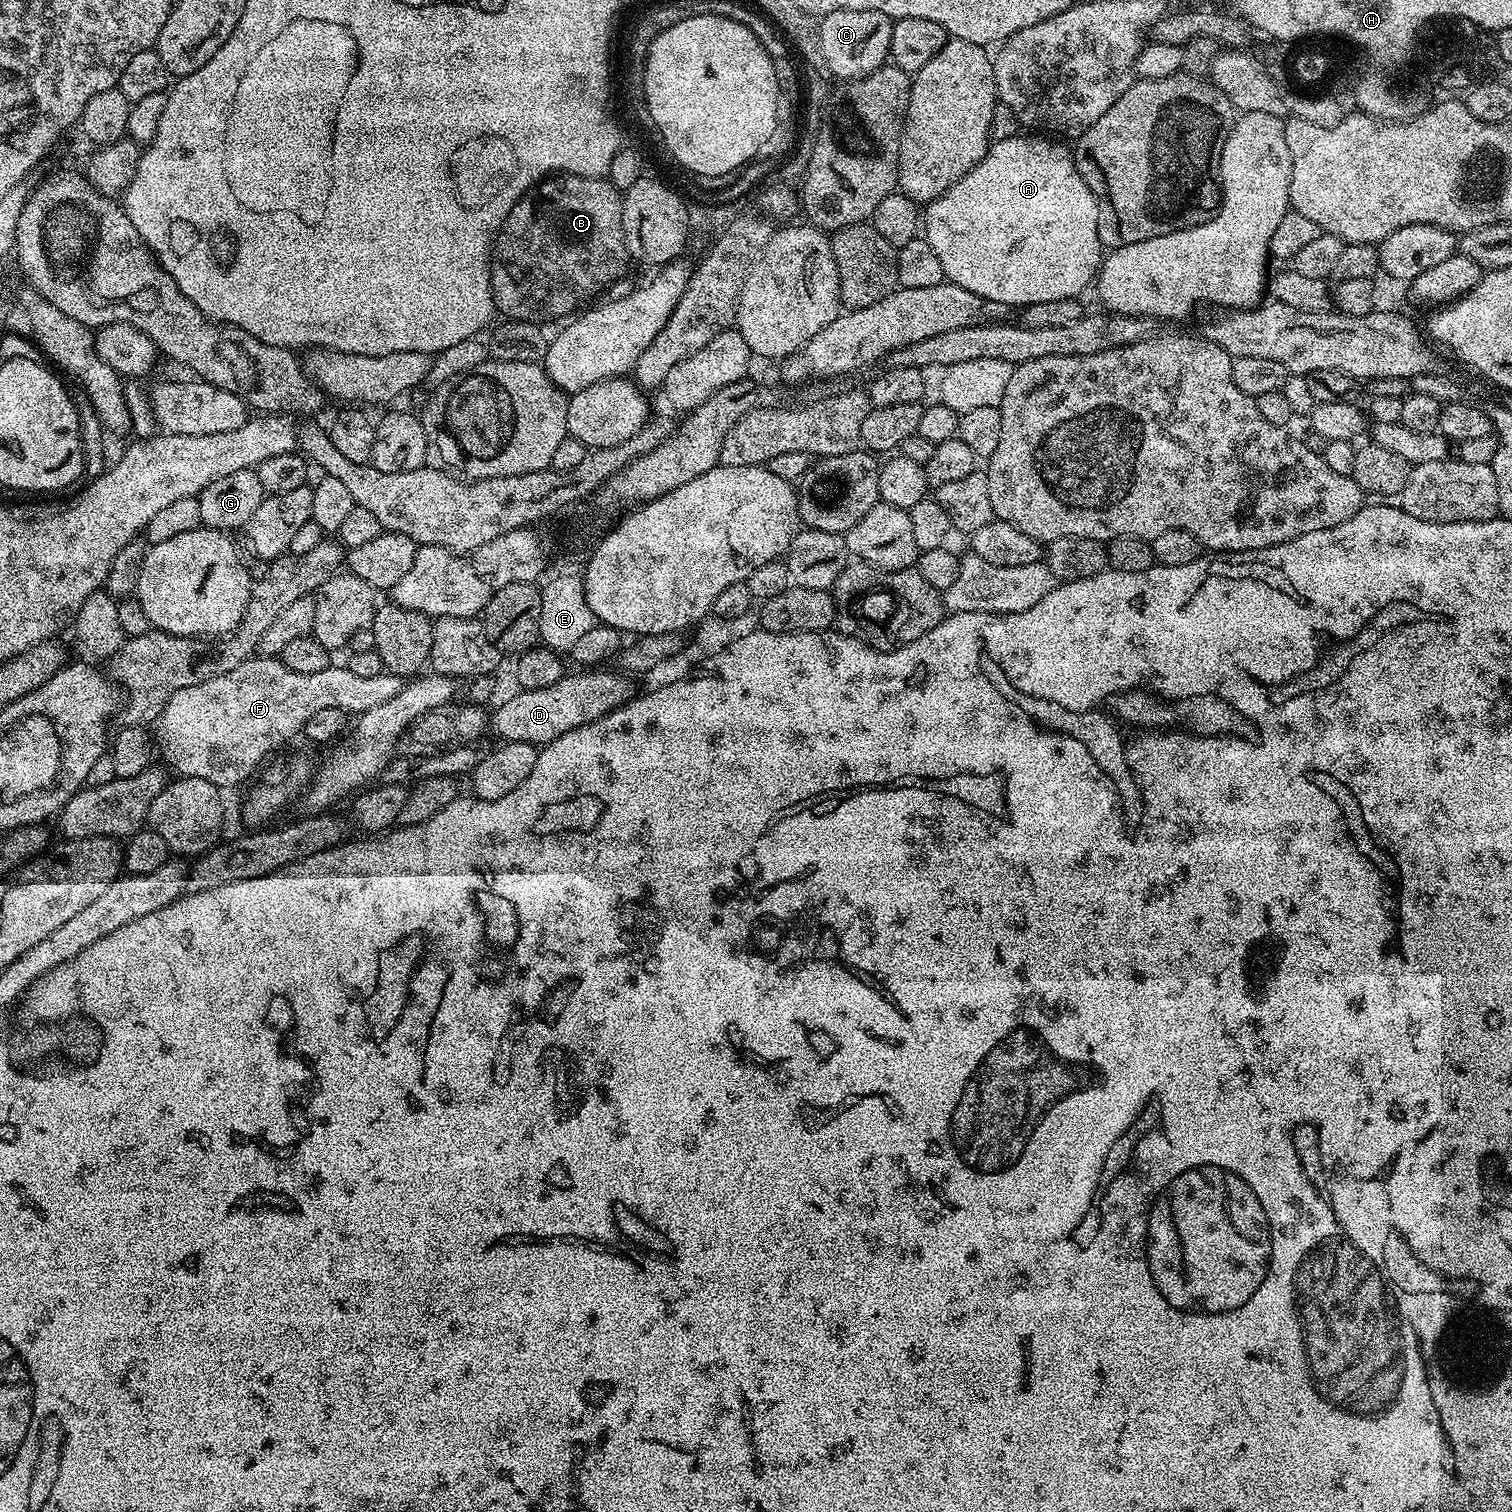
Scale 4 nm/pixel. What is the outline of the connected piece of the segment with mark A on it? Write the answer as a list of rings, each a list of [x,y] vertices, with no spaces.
[[[1021,134],[1014,138],[989,143],[988,152],[980,159],[978,166],[974,166],[966,175],[958,178],[958,182],[949,186],[939,198],[927,201],[922,212],[922,236],[928,241],[930,250],[934,250],[938,262],[942,262],[947,283],[957,284],[966,290],[974,290],[974,294],[982,294],[982,298],[990,298],[994,302],[1023,306],[1034,302],[1054,302],[1058,298],[1077,298],[1081,295],[1080,292],[1090,288],[1093,281],[1097,279],[1102,263],[1102,245],[1098,238],[1098,202],[1090,186],[1086,186],[1082,174],[1078,174],[1076,163],[1072,161],[1071,151],[1055,142],[1060,143],[1040,134]]]

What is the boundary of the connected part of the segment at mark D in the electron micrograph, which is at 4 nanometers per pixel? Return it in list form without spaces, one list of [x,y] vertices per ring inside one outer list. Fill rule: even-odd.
[[[576,670],[576,673],[565,674],[554,686],[545,686],[543,690],[516,690],[509,700],[504,700],[490,716],[491,735],[501,736],[504,742],[526,742],[543,746],[551,740],[558,739],[562,734],[574,730],[578,726],[586,726],[590,722],[600,720],[606,714],[610,714],[615,708],[621,708],[623,704],[633,699],[631,675],[617,670]]]

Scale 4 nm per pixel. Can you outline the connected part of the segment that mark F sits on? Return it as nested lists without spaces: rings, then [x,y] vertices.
[[[253,658],[230,670],[230,674],[222,674],[218,678],[210,678],[210,682],[186,686],[186,690],[175,692],[166,702],[164,713],[155,725],[154,740],[159,755],[160,752],[164,755],[163,763],[169,769],[172,767],[177,777],[206,778],[206,782],[214,782],[228,789],[242,783],[271,752],[278,751],[295,736],[299,737],[306,722],[310,722],[318,710],[337,708],[349,714],[374,710],[374,706],[390,702],[390,698],[404,689],[404,685],[401,677],[387,670],[371,678],[362,678],[347,666],[329,666],[326,670],[318,670],[318,674],[294,674],[294,670],[281,664],[279,659]]]

